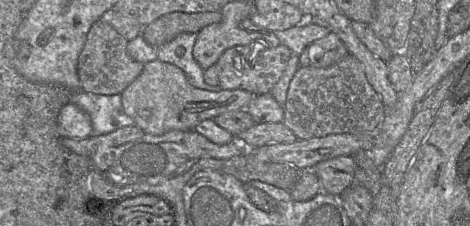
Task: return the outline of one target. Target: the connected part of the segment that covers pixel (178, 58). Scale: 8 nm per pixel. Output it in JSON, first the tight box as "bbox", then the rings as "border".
{"bbox":[156,33,222,91],"border":[[[181,33],[170,42],[156,48],[157,59],[180,68],[189,83],[206,91],[222,91],[219,86],[211,86],[204,81],[204,70],[193,57],[193,48],[197,39],[195,33]]]}

